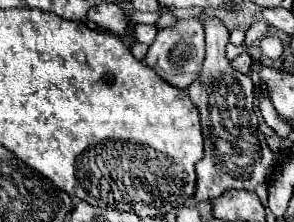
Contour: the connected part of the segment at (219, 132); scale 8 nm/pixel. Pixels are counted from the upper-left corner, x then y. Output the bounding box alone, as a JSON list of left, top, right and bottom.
[188,20,274,204]

